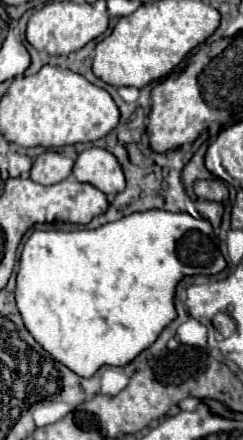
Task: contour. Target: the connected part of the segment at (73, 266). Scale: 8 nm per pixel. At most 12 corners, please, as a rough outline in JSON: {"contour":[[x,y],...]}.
{"contour":[[208,220],[34,230],[16,304],[72,372],[126,366],[226,260]]}

